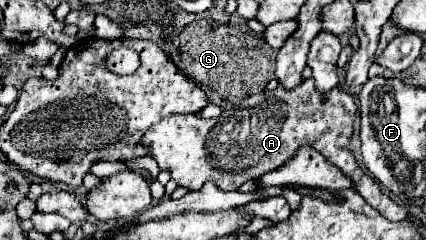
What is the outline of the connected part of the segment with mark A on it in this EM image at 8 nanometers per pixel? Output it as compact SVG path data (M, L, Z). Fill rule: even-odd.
M310 78L292 90L278 84L274 90L250 94L244 102L224 110L218 118L204 120L196 114L166 116L150 126L150 130L142 136L142 146L146 146L148 156L158 162L160 170L168 170L172 174L172 180L178 186L200 190L204 182L214 182L226 192L238 190L246 180L260 178L266 172L284 166L302 146L310 146L342 170L352 180L356 192L384 218L404 220L408 218L408 210L388 198L382 188L356 164L350 150L356 110L354 98L346 90L334 88L320 94ZM246 136L250 138L250 144L246 144Z

